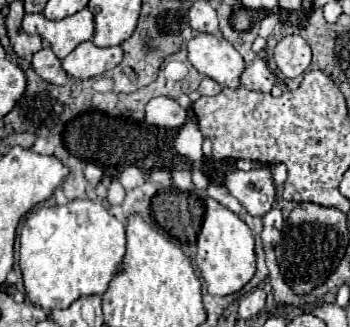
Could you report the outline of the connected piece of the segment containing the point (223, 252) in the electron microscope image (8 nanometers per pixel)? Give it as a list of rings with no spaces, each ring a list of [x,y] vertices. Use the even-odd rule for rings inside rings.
[[[214,198],[204,200],[206,212],[204,222],[198,234],[198,252],[196,264],[206,282],[206,290],[214,296],[226,296],[238,292],[256,272],[256,256],[254,256],[254,236],[252,230],[240,220],[232,210],[216,202]]]

